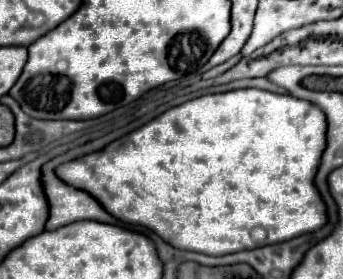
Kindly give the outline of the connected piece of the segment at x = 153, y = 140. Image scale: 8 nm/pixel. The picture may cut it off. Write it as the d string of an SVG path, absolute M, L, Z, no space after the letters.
M256 88L232 90L232 92L222 92L222 94L206 94L206 96L194 98L190 102L184 102L180 106L166 110L164 114L150 120L142 128L110 142L102 150L96 150L86 156L80 156L72 162L60 164L56 168L56 176L62 182L88 192L114 218L118 218L126 224L144 226L178 250L190 250L190 252L200 252L200 254L208 254L208 256L226 256L226 254L240 252L240 250L252 250L252 248L264 246L264 244L292 240L296 236L314 232L326 224L326 206L324 206L316 186L312 184L312 176L316 174L316 164L320 164L320 156L324 152L324 132L326 132L326 124L324 124L324 114L320 112L320 108L316 108L308 102L296 100L288 94L282 96L282 94L272 94L272 92L256 90Z

